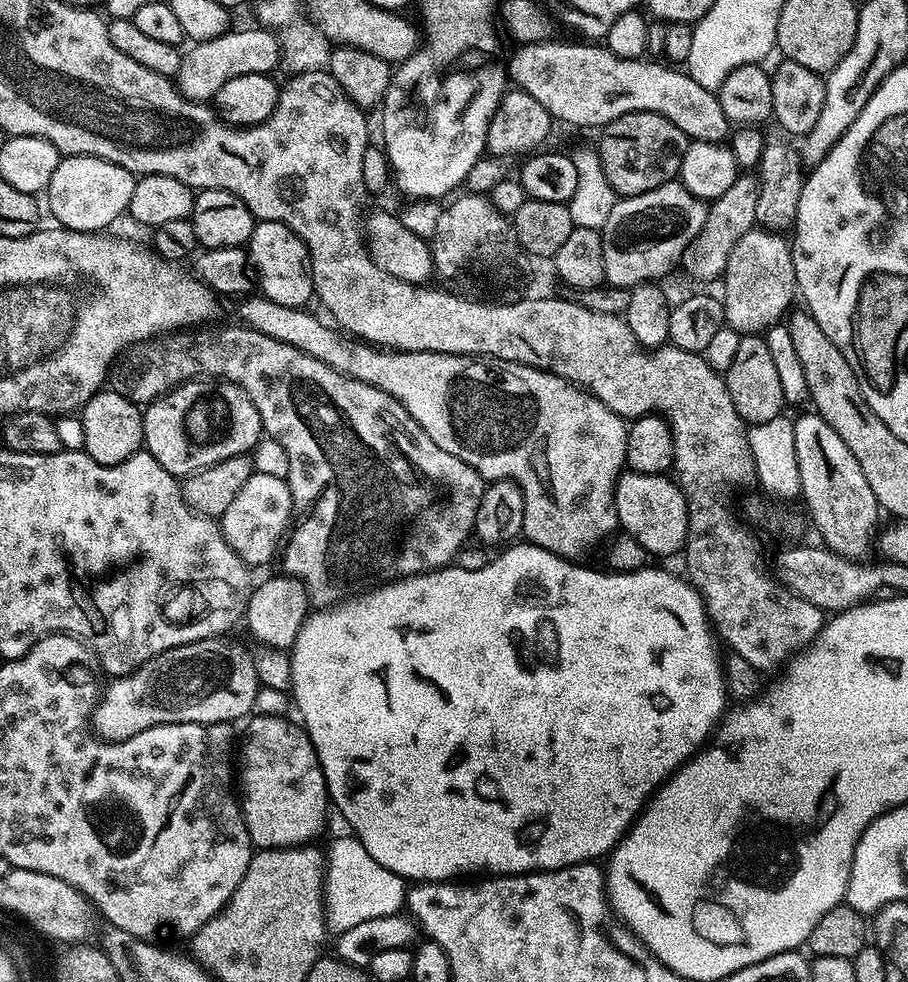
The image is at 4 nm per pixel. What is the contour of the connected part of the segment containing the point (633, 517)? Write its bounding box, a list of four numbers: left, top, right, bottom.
[616,471,688,557]

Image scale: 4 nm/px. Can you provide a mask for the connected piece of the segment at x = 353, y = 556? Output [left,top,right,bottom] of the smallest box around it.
[110,326,486,606]

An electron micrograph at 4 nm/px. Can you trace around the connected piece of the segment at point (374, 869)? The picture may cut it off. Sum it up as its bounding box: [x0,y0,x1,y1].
[323,835,408,936]

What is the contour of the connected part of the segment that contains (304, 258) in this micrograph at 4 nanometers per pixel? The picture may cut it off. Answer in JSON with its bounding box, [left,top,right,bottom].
[246,220,314,310]

